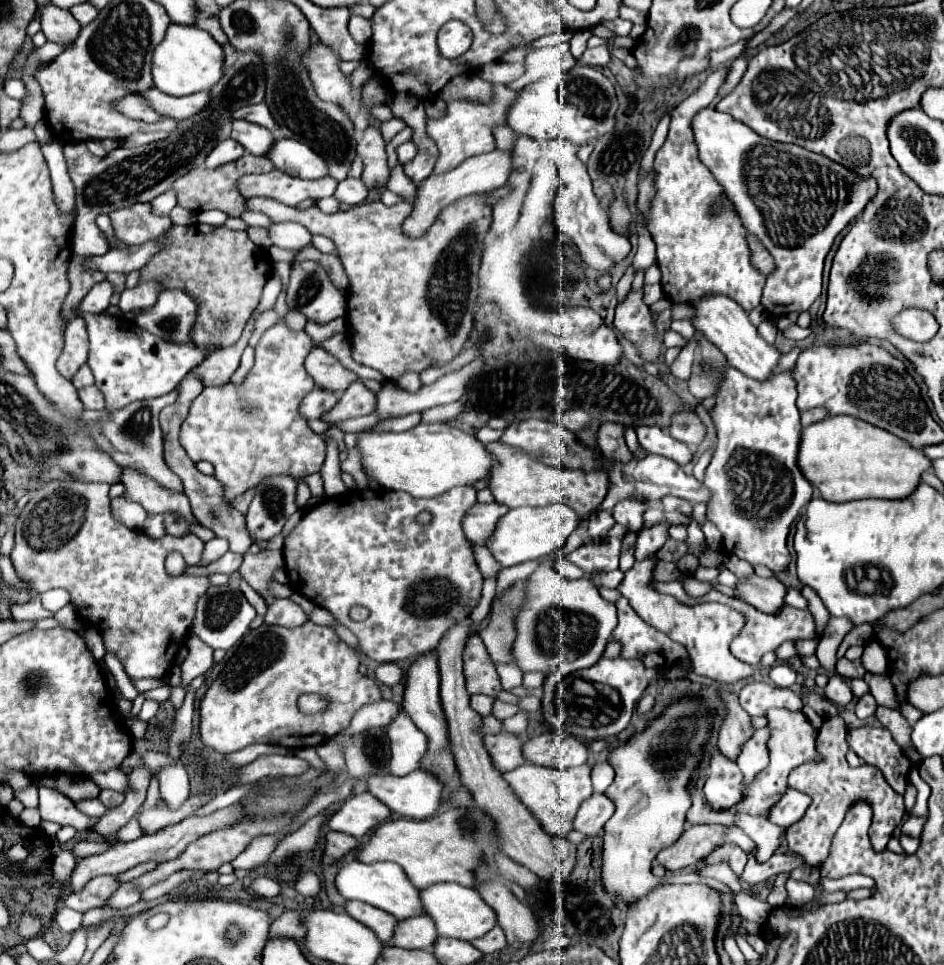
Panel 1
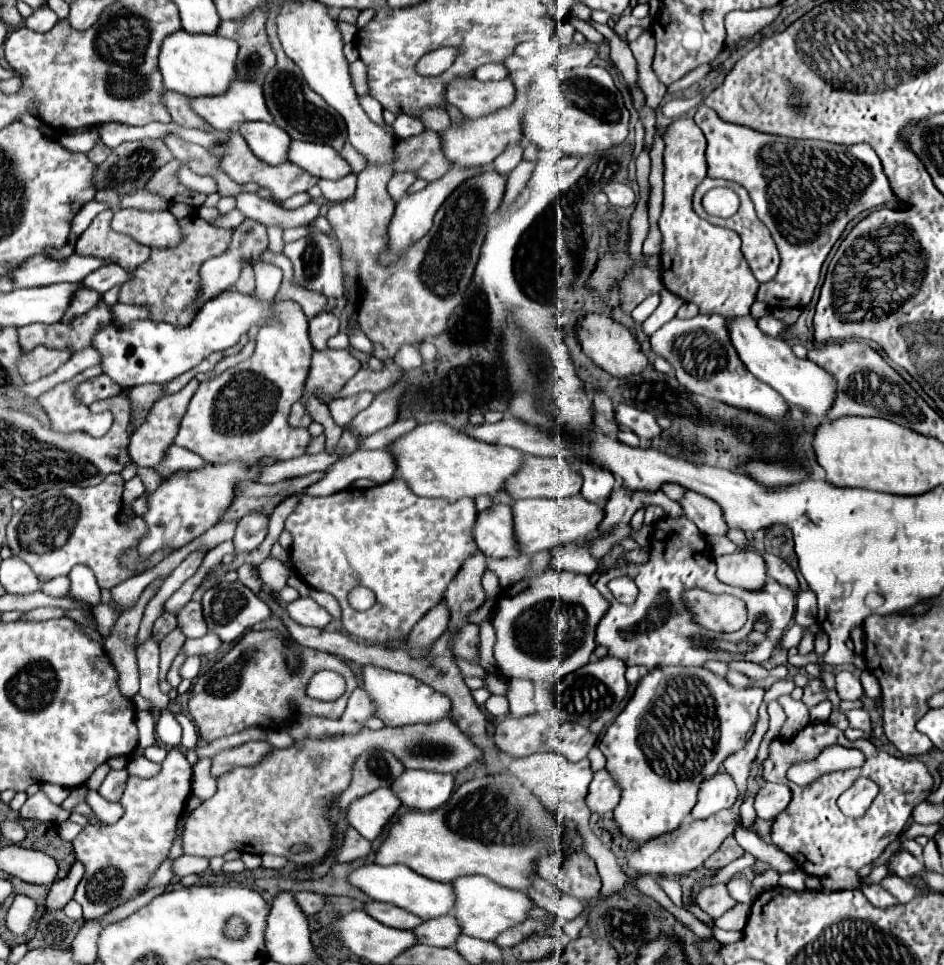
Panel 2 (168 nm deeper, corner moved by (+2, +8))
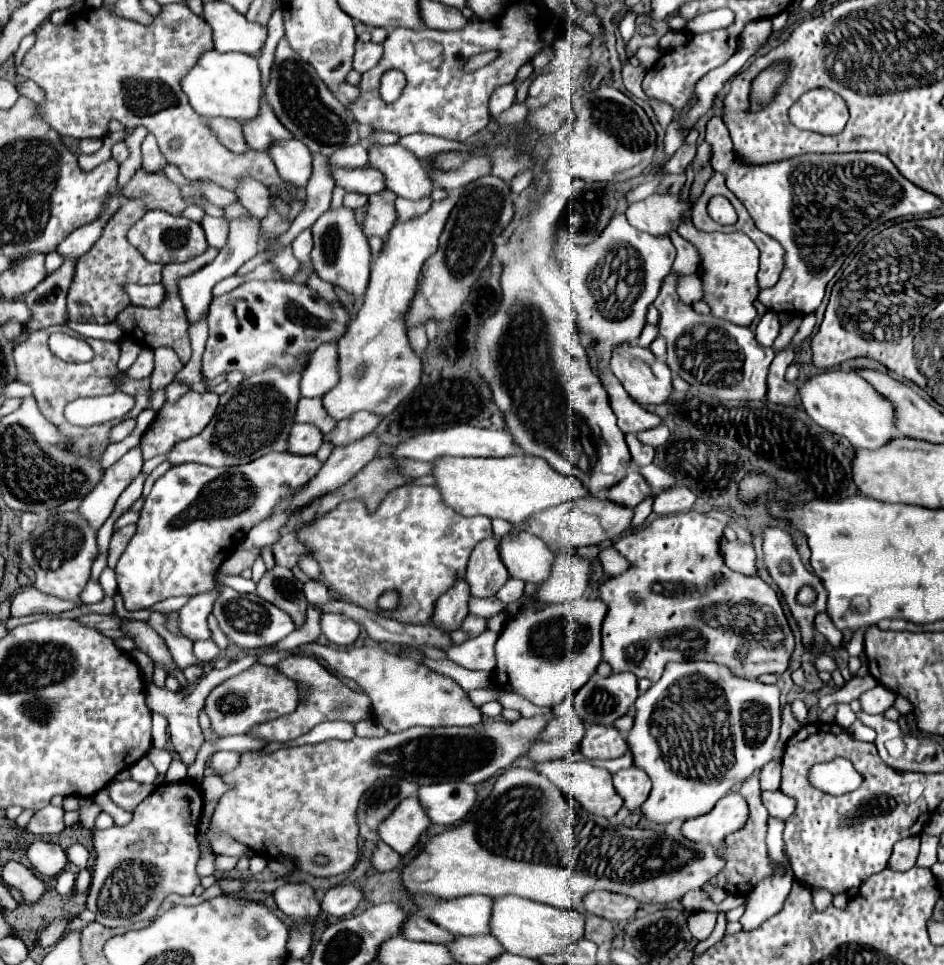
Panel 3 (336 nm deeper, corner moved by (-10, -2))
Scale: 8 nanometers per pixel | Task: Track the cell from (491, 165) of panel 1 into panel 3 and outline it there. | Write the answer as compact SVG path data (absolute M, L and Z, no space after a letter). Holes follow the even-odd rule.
M448 196L440 202L432 202L430 210L422 216L396 224L390 230L380 256L372 262L364 306L350 322L346 334L338 340L340 382L322 398L326 412L334 420L348 418L360 410L386 416L420 384L420 358L408 346L404 316L414 298L422 264L436 252L438 238L454 204L456 200ZM360 364L366 364L364 378L356 378Z

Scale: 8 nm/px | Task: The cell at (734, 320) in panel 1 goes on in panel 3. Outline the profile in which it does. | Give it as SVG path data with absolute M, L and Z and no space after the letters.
M828 370L816 374L798 388L798 396L808 416L816 424L820 424L820 428L848 438L854 448L880 448L888 440L898 436L894 428L892 404L876 394L874 388L854 372Z

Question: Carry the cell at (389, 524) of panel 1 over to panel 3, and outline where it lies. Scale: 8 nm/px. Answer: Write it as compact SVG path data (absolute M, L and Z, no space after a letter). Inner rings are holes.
M400 486L382 500L374 514L368 514L366 506L358 500L342 502L332 512L328 512L328 516L320 516L316 524L306 524L298 530L298 540L308 546L320 564L322 584L340 594L342 600L372 610L374 614L396 620L400 624L428 624L436 600L458 582L458 570L460 580L464 580L472 548L488 536L492 536L492 524L488 516L464 518L452 512L452 508L442 504L442 496L436 486ZM390 590L396 590L400 596L398 608L378 610L378 596Z

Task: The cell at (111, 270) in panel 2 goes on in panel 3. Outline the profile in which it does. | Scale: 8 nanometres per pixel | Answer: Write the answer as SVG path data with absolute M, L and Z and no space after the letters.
M124 284L124 292L130 298L130 304L136 306L158 306L164 300L164 286L162 284L150 284L150 286L140 286L140 284Z

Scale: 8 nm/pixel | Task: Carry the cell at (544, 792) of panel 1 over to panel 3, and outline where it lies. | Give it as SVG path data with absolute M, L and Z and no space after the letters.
M572 758L552 760L552 762L544 762L544 764L536 764L536 772L546 776L552 784L556 784L566 796L574 798L590 814L596 814L602 818L612 818L622 806L622 798L616 794L616 790L612 786L610 772L606 768L592 766L586 760L572 760Z

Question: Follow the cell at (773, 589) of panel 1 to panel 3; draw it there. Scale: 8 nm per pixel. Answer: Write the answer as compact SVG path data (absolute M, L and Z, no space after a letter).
M728 542L722 550L724 562L730 570L744 576L760 576L756 564L756 552L752 546L740 546L740 542Z

